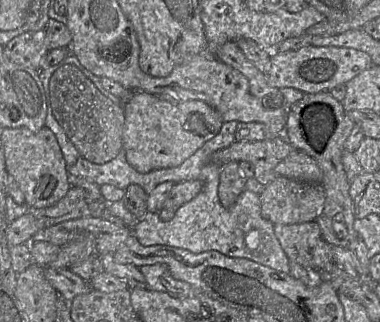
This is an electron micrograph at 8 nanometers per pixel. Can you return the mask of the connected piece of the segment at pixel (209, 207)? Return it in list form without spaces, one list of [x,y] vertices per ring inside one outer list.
[[[238,121],[223,122],[216,136],[205,142],[194,154],[176,167],[161,168],[147,173],[140,173],[127,162],[125,150],[122,148],[114,159],[104,164],[95,164],[80,156],[75,164],[68,167],[68,173],[69,175],[75,176],[75,179],[86,179],[96,183],[98,186],[110,184],[114,187],[125,189],[130,184],[137,184],[141,186],[147,194],[150,194],[157,185],[163,182],[172,181],[176,184],[183,181],[199,180],[203,184],[202,190],[192,200],[180,206],[171,220],[163,221],[160,219],[158,213],[150,211],[147,211],[142,219],[136,220],[132,226],[132,233],[139,243],[143,246],[167,245],[183,248],[192,253],[215,250],[228,257],[246,258],[274,270],[289,274],[289,259],[274,234],[274,224],[264,219],[261,215],[260,195],[256,192],[244,189],[231,207],[225,208],[220,203],[218,185],[222,165],[213,163],[211,156],[215,151],[226,148],[235,142],[235,132],[238,124]]]

